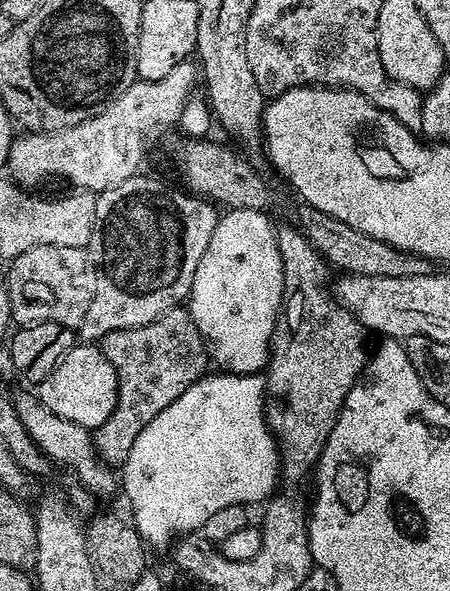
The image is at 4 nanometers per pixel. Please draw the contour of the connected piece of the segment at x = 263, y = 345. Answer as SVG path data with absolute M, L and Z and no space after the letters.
M244 207L227 210L219 218L216 229L212 229L208 249L204 249L204 257L200 257L200 265L196 265L196 273L192 277L188 310L204 341L209 362L213 366L215 363L218 366L215 368L222 373L256 375L270 362L270 338L274 336L278 310L282 308L284 269L280 261L278 233L266 214L265 210Z

